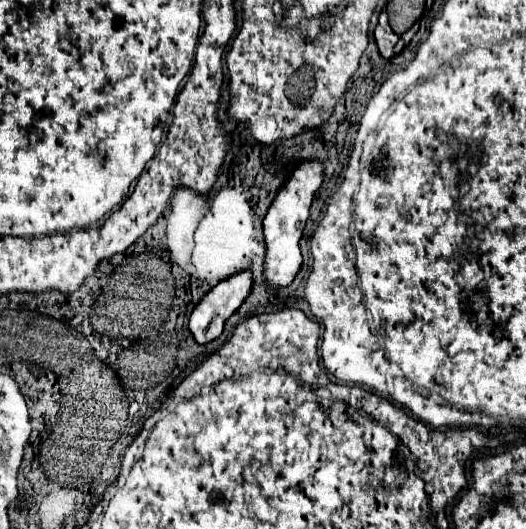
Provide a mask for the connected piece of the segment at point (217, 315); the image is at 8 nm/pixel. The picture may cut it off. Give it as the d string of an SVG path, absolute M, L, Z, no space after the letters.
M250 269L232 275L230 279L212 287L206 297L194 307L190 315L190 331L200 345L220 337L226 319L246 301L252 293L252 273Z

